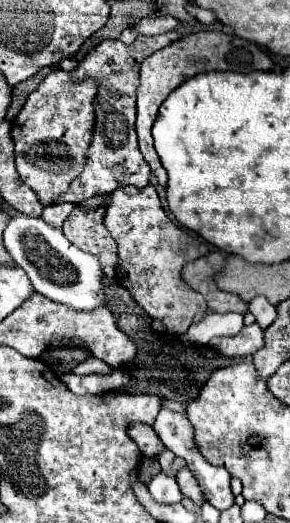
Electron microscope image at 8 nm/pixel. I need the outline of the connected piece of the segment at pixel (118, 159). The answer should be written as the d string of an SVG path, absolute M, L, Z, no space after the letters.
M167 31L153 37L139 35L139 39L131 47L123 47L119 39L107 39L107 41L101 41L79 63L75 71L71 71L71 77L75 81L81 81L85 77L93 77L97 81L99 85L99 93L95 97L97 121L95 121L95 137L89 147L85 169L79 175L79 179L71 183L71 189L67 191L67 195L63 195L63 199L59 199L59 203L61 201L79 203L95 195L109 195L119 187L127 187L127 185L145 187L149 183L151 169L139 151L137 133L135 133L135 95L139 85L139 67L143 59L147 59L149 55L153 55L155 51L167 47L177 39L179 39L179 33L175 31Z

